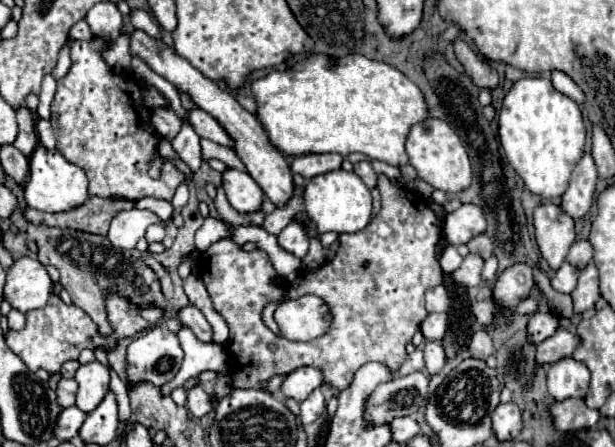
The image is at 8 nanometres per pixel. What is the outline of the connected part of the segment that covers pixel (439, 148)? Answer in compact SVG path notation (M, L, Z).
M427 117L425 121L413 125L407 135L405 149L407 149L409 165L413 165L419 179L427 181L431 187L441 189L445 193L447 191L457 193L467 189L467 185L471 185L471 163L467 151L463 149L459 137L455 137L455 131L445 121Z

